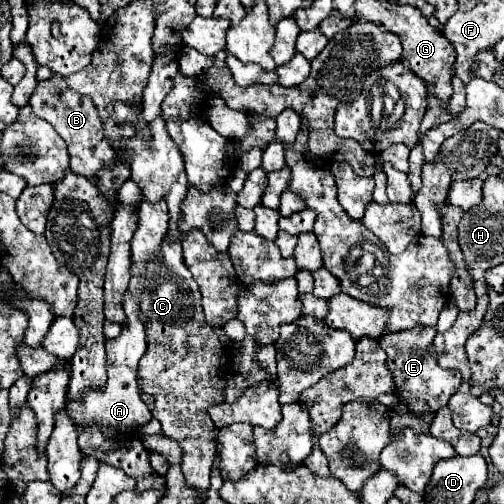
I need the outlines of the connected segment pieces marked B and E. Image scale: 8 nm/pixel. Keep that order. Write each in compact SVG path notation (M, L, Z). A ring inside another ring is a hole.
M55 75L49 81L39 81L35 93L31 95L29 105L33 107L37 117L49 121L55 127L55 131L65 139L73 173L83 175L83 177L93 177L99 169L113 165L115 153L105 139L103 125L99 121L99 113L97 113L95 105L91 105L89 99L83 99L77 93L71 93L71 89L67 89L67 83L63 77Z
M413 327L399 333L385 333L379 337L379 345L387 353L387 369L393 373L395 383L395 395L399 401L413 401L423 399L433 411L439 411L447 405L449 397L459 389L463 377L457 369L443 369L439 367L433 353L429 353L429 347L433 343L437 329L435 327Z

